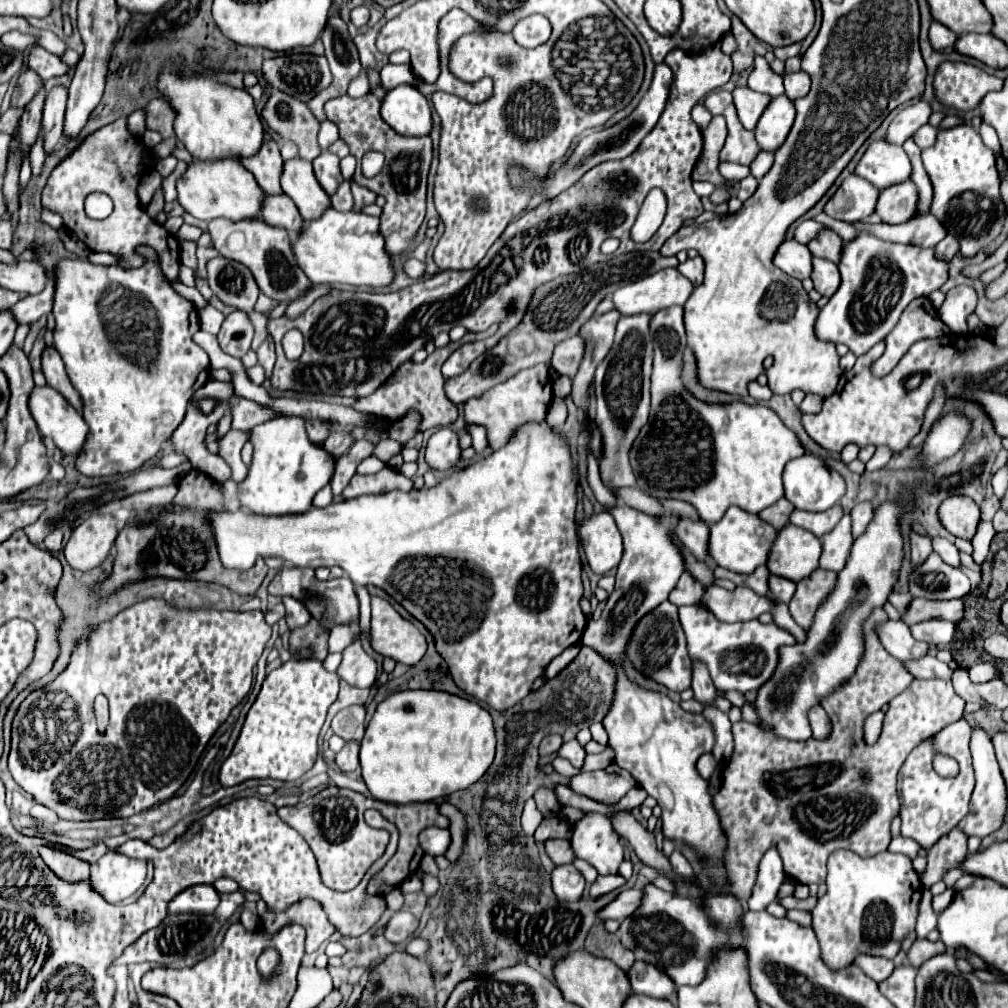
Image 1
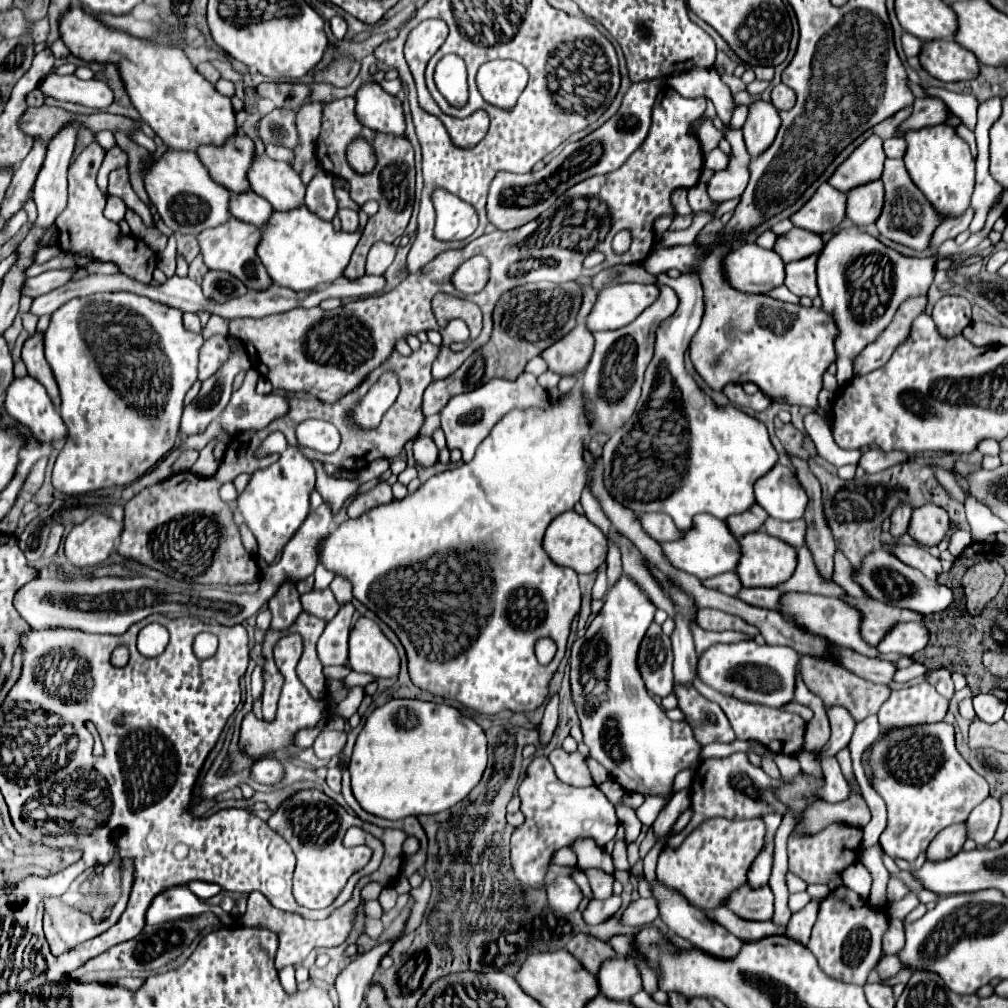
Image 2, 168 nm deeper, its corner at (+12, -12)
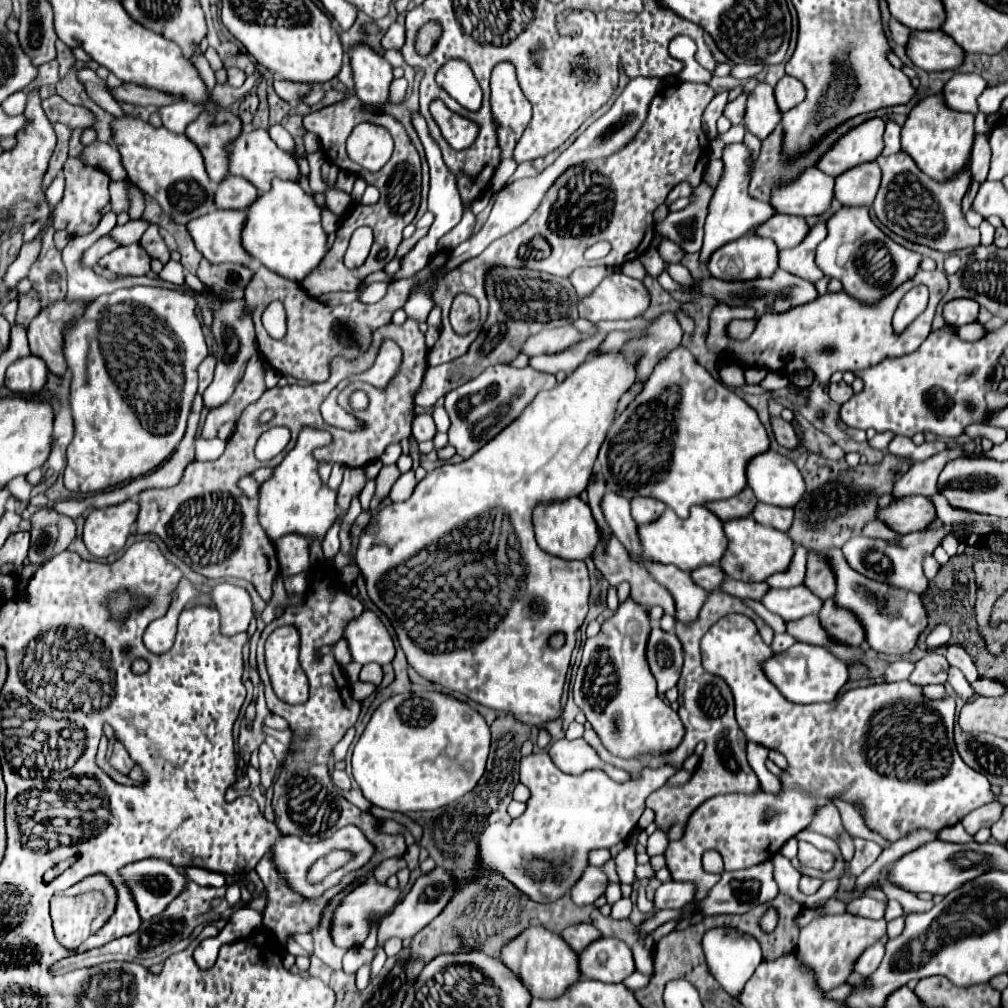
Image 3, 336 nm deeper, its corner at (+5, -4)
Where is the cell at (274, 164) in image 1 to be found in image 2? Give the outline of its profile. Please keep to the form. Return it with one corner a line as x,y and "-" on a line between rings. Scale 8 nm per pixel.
234,136
224,146
200,146
196,150
202,164
208,168
210,176
228,188
232,194
242,194
250,190
250,182
246,180
246,172
256,158
254,142
248,136

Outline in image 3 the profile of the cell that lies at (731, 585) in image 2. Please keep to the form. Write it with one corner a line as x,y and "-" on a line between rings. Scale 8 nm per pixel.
705,564
705,568
697,568
697,572
691,572
691,578
697,586
709,592
715,590
725,580
725,574
721,568
717,568
717,564

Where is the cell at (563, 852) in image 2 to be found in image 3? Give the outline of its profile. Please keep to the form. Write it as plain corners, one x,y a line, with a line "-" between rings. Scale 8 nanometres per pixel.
608,849
593,850
589,853
589,866
601,868
610,859
612,855

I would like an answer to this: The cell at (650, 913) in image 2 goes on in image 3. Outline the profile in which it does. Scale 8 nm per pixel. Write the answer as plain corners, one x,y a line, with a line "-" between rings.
665,882
657,888
655,894
655,906
657,908
683,908
693,902
695,896
695,884
689,882

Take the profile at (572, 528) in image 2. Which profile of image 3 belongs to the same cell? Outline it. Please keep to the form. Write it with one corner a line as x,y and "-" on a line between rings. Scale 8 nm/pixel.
567,498
561,502
541,502
533,510
533,530
537,544
563,560
585,560
591,556
593,548
599,542
599,530
595,524
595,518
591,514
591,508
581,498

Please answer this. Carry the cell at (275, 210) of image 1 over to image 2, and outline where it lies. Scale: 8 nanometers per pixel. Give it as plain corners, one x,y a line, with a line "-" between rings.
244,192
244,194
232,196
230,200
230,214
242,222
254,224
260,230
262,230
262,224
270,220
270,212
274,212
274,208
270,208
270,204
254,192

